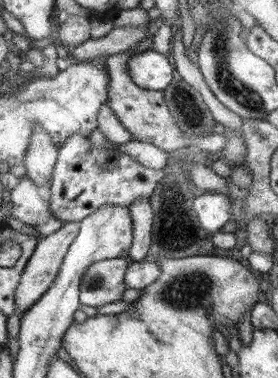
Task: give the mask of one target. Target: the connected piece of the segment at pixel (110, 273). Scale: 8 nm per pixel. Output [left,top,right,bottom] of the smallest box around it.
[77,257,127,308]

